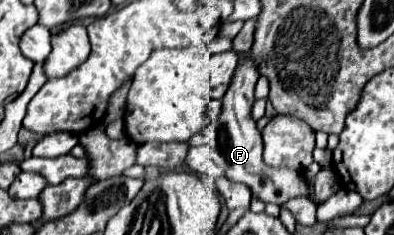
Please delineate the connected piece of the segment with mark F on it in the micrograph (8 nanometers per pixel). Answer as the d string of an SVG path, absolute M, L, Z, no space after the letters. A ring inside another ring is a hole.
M245 57L243 63L237 67L237 71L235 71L235 75L233 75L233 81L231 81L231 87L227 89L227 93L225 93L225 97L223 97L221 115L219 115L215 121L211 121L209 127L207 127L211 159L225 171L225 177L227 177L227 179L249 185L249 189L253 191L253 197L259 199L259 201L263 201L263 203L281 205L281 203L287 203L289 199L295 199L295 197L307 197L307 199L311 199L313 203L319 203L319 201L315 201L315 197L311 197L309 179L307 179L303 173L299 173L299 171L295 171L295 169L269 167L269 165L263 163L263 157L261 157L261 131L257 129L257 121L251 117L251 105L253 105L253 101L255 101L253 89L255 89L257 79L259 79L257 67L253 65L253 61L249 61L249 57Z

